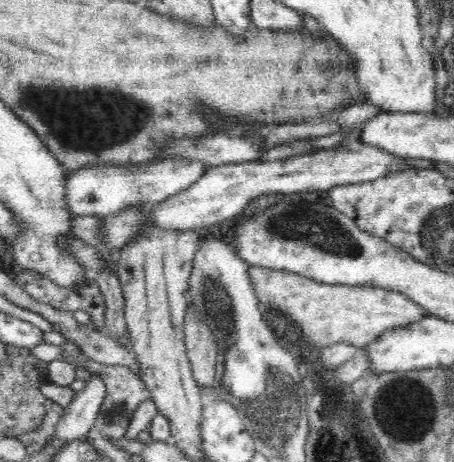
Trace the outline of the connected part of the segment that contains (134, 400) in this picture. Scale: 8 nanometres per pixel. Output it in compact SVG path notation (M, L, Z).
M92 359L78 361L78 363L84 374L98 374L106 381L107 393L100 405L98 416L96 416L94 429L98 429L104 436L109 436L109 438L119 439L124 437L130 427L134 410L138 408L142 401L150 399L150 389L146 387L141 377L134 374L127 366L108 366Z

